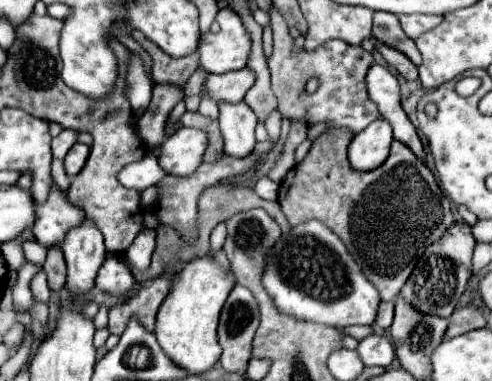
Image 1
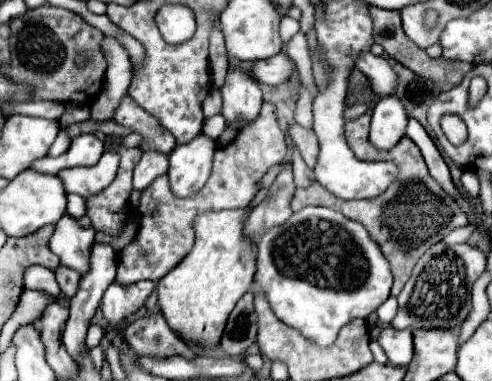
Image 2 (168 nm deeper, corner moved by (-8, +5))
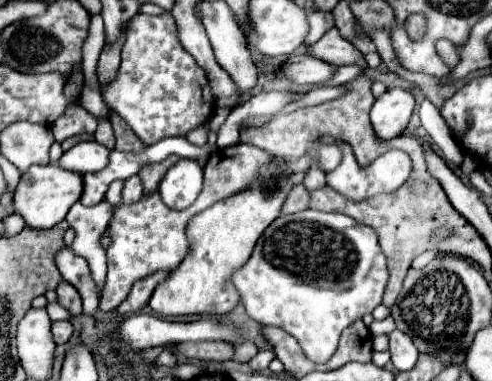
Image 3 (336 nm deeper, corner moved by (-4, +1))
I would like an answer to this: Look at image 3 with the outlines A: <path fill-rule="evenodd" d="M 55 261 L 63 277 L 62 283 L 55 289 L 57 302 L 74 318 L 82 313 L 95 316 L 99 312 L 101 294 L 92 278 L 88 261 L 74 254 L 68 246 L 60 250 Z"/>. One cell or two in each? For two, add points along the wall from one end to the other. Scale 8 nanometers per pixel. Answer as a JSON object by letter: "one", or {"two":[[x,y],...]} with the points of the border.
{"A":{"two":[[63,281],[65,280],[71,284],[78,293],[81,298],[83,312]]}}

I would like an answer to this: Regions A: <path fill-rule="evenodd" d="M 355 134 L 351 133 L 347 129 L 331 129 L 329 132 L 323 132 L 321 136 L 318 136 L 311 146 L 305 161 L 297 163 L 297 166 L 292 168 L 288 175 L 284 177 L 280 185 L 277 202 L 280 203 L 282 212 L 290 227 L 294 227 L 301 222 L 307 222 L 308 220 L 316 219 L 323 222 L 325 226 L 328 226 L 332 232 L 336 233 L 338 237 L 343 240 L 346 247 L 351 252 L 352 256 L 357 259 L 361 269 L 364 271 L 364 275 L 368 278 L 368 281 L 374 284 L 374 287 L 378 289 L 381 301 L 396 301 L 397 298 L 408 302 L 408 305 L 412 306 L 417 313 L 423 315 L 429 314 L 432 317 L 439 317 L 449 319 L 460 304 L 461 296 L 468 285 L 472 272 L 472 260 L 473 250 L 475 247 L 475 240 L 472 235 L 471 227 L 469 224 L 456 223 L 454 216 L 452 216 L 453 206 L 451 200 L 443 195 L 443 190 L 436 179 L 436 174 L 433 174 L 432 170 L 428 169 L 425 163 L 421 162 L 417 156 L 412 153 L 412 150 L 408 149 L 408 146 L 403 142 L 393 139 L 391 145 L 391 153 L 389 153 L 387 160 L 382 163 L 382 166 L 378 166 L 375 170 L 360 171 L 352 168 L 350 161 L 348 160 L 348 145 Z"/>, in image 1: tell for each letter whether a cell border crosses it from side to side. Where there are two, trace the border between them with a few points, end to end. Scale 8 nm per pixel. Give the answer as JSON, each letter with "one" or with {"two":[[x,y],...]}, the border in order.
{"A":{"two":[[455,223],[418,258],[400,288],[397,294],[398,297]]}}

